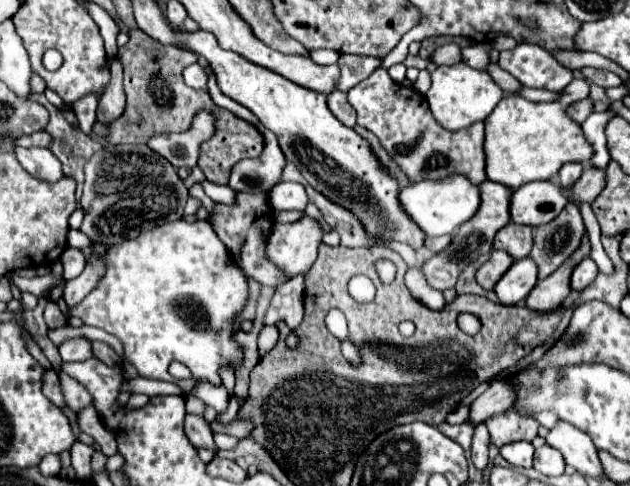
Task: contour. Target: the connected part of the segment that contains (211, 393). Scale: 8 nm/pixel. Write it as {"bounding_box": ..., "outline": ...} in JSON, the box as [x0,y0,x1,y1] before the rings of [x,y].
{"bounding_box":[190,383,228,415],"outline":[[[200,383],[198,389],[194,389],[190,395],[202,399],[206,405],[214,407],[218,415],[222,415],[228,409],[228,393],[224,387],[210,387],[210,383]]]}

